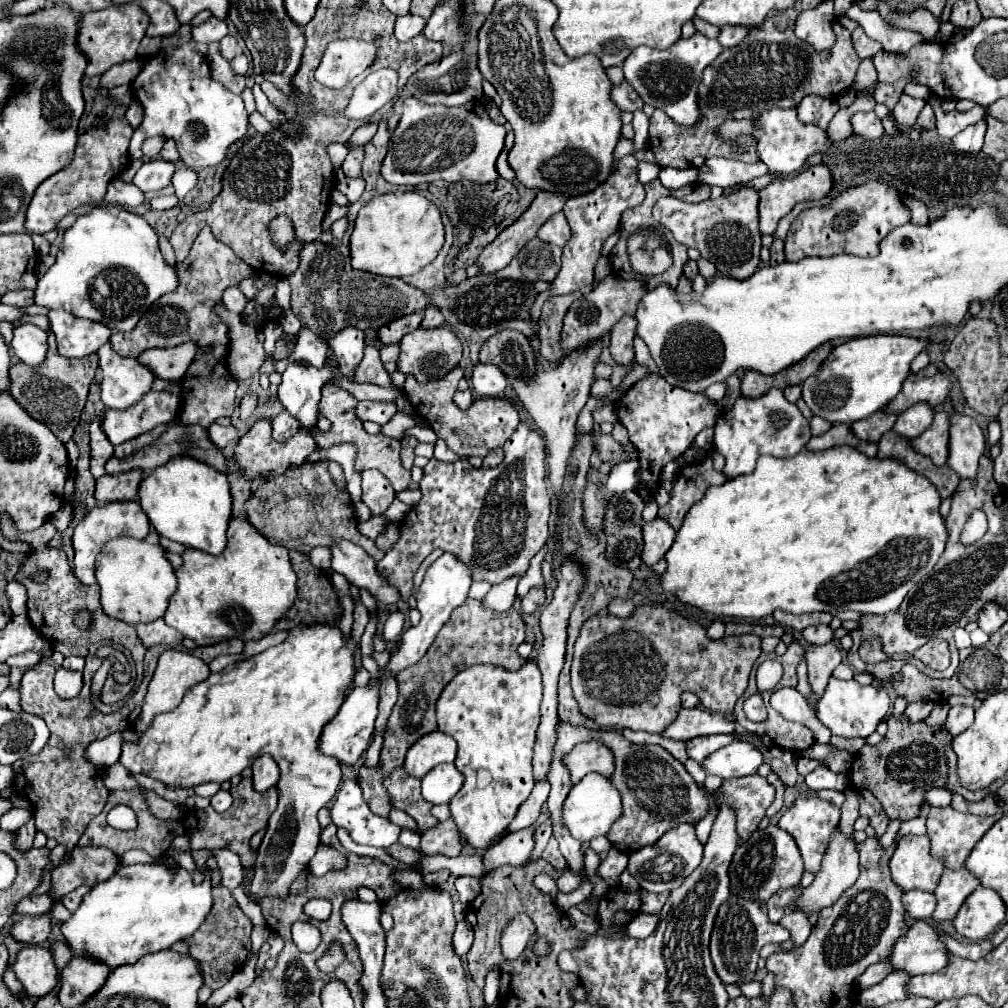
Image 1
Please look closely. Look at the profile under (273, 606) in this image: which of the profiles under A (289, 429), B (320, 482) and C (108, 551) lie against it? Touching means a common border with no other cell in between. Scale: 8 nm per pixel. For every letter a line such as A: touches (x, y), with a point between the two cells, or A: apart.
A: apart
B: touches (264, 536)
C: touches (173, 593)

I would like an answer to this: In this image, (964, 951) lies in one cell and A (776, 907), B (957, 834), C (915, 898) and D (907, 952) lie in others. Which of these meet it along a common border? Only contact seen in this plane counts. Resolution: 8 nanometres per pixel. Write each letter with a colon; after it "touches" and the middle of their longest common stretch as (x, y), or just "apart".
A: apart
B: apart
C: apart
D: touches (946, 944)

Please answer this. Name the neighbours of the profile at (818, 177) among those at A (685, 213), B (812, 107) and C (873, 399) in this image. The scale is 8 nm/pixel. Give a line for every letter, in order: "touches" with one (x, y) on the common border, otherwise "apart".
A: touches (758, 213)
B: apart
C: apart

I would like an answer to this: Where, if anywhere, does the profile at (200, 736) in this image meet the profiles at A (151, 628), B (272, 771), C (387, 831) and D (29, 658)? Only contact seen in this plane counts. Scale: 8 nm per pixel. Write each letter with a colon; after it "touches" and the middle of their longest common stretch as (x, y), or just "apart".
A: apart
B: touches (275, 762)
C: touches (335, 796)
D: apart

